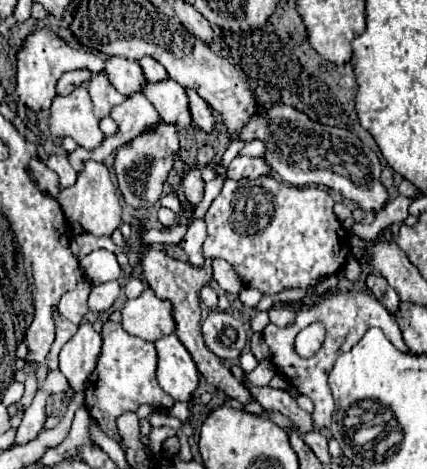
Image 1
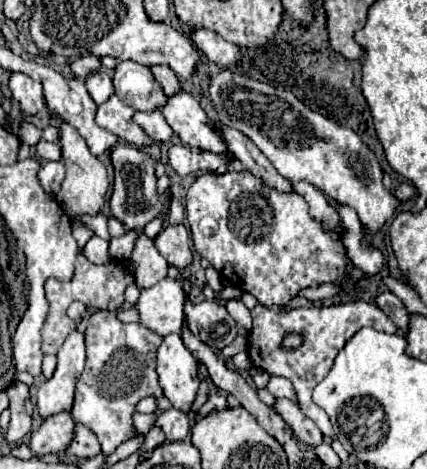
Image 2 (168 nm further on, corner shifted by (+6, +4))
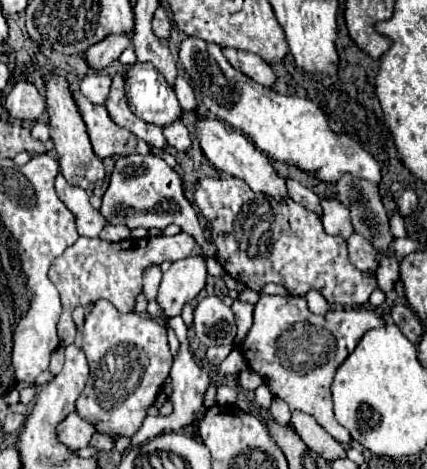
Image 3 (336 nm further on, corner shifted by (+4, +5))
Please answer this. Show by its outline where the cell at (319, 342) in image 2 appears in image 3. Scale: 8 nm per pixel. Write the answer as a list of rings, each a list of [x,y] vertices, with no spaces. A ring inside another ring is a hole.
[[[262,295],[260,301],[254,305],[254,325],[244,341],[244,347],[240,347],[248,367],[256,371],[264,383],[268,385],[270,393],[274,397],[284,399],[292,411],[304,411],[312,415],[336,441],[350,445],[352,437],[346,427],[342,427],[332,411],[332,379],[336,375],[336,369],[344,363],[344,359],[354,351],[358,341],[368,329],[382,327],[384,319],[374,309],[364,307],[346,307],[346,309],[332,309],[326,315],[314,315],[304,297],[280,297],[280,295]]]

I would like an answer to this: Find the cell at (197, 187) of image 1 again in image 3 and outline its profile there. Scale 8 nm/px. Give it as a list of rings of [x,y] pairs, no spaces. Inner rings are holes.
[[[178,233],[174,237],[156,235],[148,239],[124,239],[118,243],[108,243],[102,239],[80,237],[72,247],[68,247],[58,259],[54,259],[50,267],[50,281],[58,287],[62,299],[62,317],[58,323],[58,335],[62,345],[74,343],[77,334],[72,312],[76,305],[92,305],[98,299],[108,299],[120,313],[128,313],[134,309],[136,297],[142,293],[142,273],[150,265],[160,265],[164,261],[184,259],[186,255],[202,255],[202,249],[188,233]]]

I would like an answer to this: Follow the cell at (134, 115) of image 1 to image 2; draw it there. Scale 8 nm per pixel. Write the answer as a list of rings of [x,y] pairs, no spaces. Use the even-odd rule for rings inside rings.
[[[158,110],[136,112],[132,120],[156,142],[166,142],[166,140],[172,138],[172,128],[166,124],[164,116]]]

